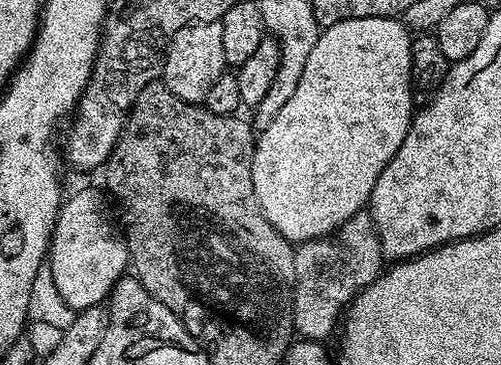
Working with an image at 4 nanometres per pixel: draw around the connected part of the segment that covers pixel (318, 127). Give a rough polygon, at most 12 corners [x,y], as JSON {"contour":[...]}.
{"contour":[[395,18],[322,29],[251,176],[288,242],[372,199],[415,113]]}

